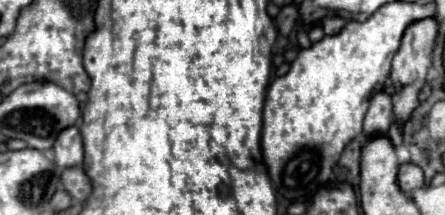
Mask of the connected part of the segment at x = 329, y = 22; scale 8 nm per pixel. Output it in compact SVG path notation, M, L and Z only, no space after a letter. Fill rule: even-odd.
M324 16L322 18L324 34L336 34L344 24L346 24L346 20L342 16Z

